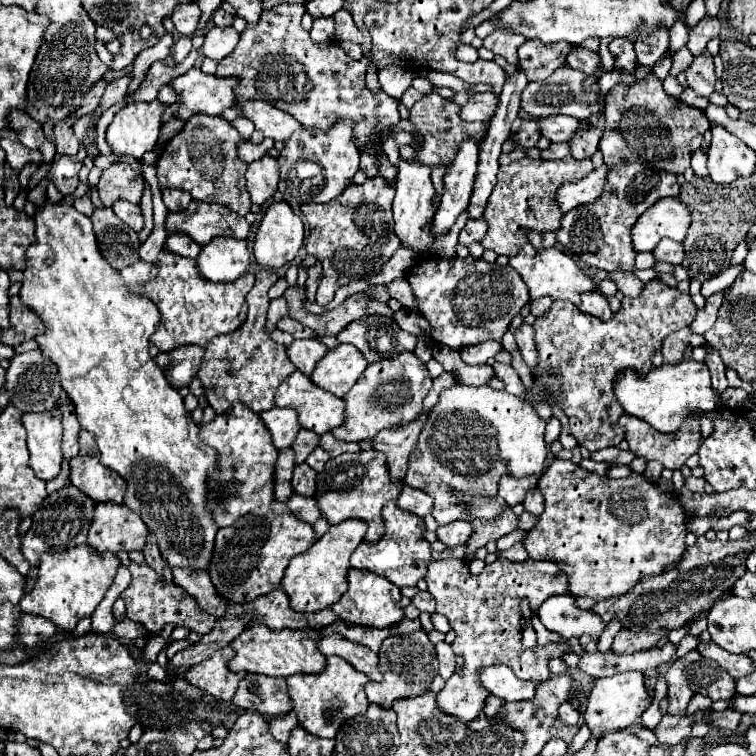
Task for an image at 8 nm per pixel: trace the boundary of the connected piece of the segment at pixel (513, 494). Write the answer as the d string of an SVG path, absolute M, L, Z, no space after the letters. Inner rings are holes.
M503 475L499 479L499 495L507 501L509 507L521 503L527 495L527 491L531 491L533 487L537 487L537 477L511 477L511 475Z

